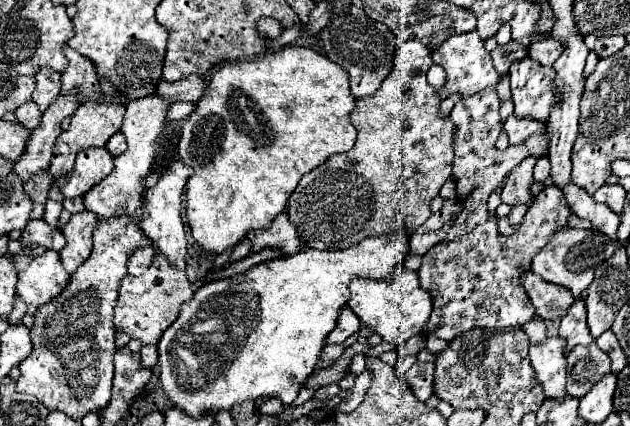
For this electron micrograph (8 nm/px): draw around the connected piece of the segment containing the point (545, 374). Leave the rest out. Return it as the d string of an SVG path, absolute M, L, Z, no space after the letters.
M560 336L548 338L540 346L530 346L528 358L536 372L536 380L542 384L548 400L562 402L566 396L566 356L564 340Z

